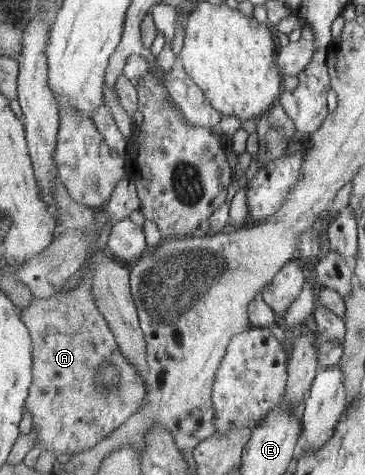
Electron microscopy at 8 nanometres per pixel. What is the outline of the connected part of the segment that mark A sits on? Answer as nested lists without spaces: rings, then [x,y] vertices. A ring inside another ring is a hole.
[[[88,273],[82,285],[78,285],[77,288],[67,292],[61,292],[55,296],[50,296],[48,299],[34,299],[30,306],[20,310],[22,321],[25,321],[26,325],[29,327],[33,339],[33,385],[30,388],[29,398],[27,399],[25,407],[34,415],[34,426],[36,427],[36,431],[38,431],[38,446],[42,451],[44,449],[52,449],[58,457],[60,457],[60,455],[66,455],[66,453],[68,453],[68,455],[81,454],[104,441],[112,432],[120,428],[128,418],[132,417],[134,413],[141,409],[142,403],[146,398],[146,393],[148,392],[144,383],[144,378],[138,374],[136,365],[122,353],[120,344],[117,342],[108,320],[97,306],[93,296],[92,281],[92,273]]]

